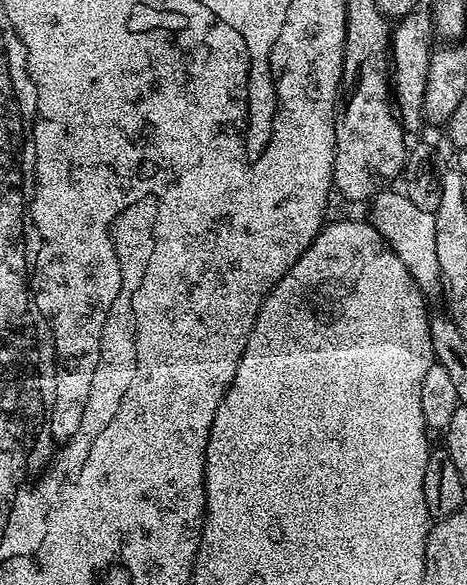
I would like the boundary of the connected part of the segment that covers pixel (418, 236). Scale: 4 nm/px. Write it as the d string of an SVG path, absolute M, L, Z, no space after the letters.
M384 189L375 196L369 222L378 229L384 241L391 246L393 253L401 257L403 270L411 274L411 281L424 296L435 295L441 291L436 241L434 241L434 219L430 211L417 209L409 197L398 190Z

